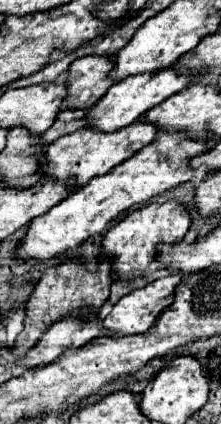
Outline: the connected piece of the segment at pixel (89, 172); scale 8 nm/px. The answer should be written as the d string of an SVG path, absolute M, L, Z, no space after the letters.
M138 120L136 124L130 124L128 128L122 128L120 132L110 132L108 136L100 132L92 132L92 128L82 128L82 130L76 130L74 134L66 134L48 146L44 180L70 182L70 178L76 178L78 186L84 186L90 178L102 176L110 172L114 166L134 156L140 148L150 144L158 132L160 128L152 128L152 124L144 124L142 120Z

